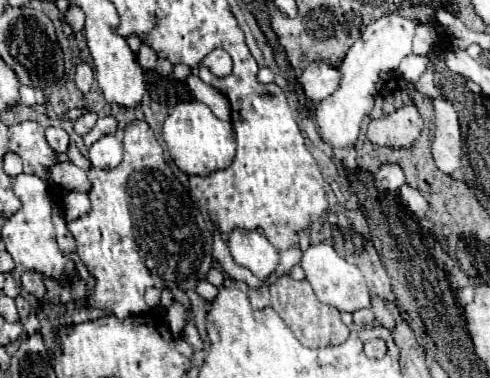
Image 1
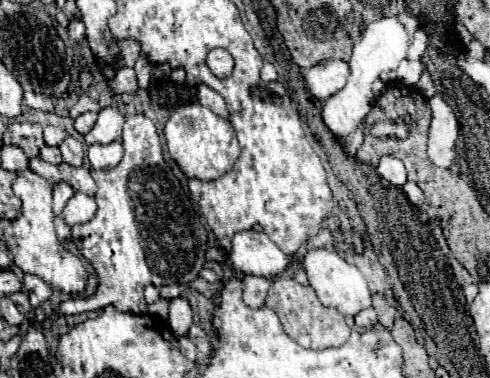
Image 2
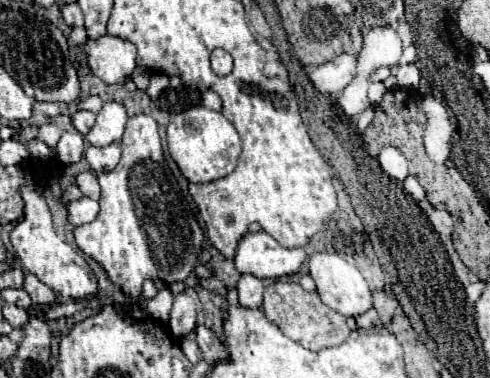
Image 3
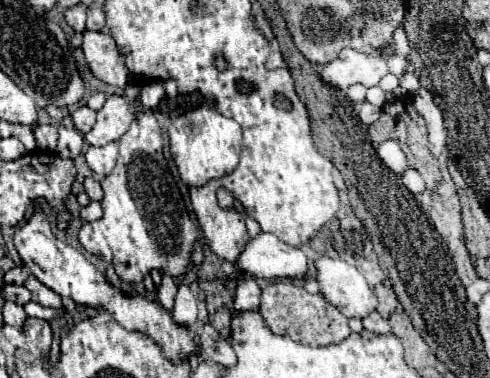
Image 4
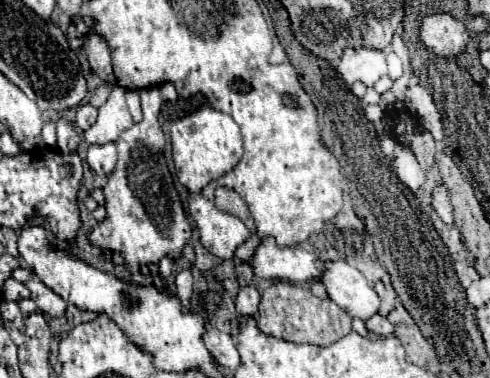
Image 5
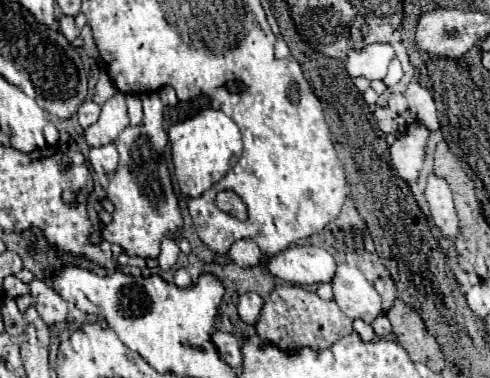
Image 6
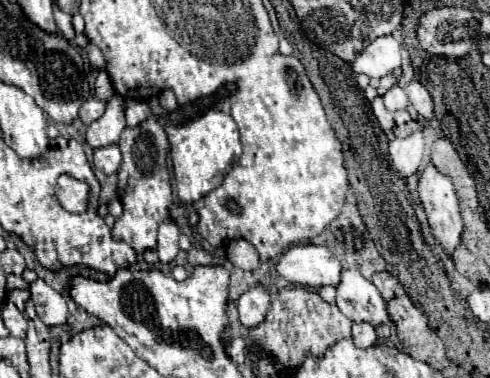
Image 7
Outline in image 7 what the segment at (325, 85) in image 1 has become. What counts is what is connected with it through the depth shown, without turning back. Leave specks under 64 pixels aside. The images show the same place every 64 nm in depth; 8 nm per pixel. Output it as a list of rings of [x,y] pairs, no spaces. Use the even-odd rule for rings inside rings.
[[[394,36],[376,38],[368,48],[364,48],[350,64],[352,72],[366,74],[370,78],[382,78],[392,68],[400,66],[400,44]]]

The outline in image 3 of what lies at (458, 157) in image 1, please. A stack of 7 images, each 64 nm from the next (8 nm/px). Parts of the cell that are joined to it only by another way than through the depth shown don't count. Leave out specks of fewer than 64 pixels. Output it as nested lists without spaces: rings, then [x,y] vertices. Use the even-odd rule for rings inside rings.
[[[422,96],[420,108],[424,108],[424,114],[428,118],[426,130],[424,130],[424,146],[432,162],[446,164],[450,158],[450,140],[454,134],[450,112],[442,104],[442,100],[434,96]]]

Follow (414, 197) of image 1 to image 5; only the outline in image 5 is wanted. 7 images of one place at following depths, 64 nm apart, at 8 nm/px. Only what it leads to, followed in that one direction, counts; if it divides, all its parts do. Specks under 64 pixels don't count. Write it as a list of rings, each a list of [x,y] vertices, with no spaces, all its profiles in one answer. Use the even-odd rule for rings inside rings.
[[[398,148],[396,154],[398,156],[396,156],[394,170],[396,170],[400,182],[406,184],[412,192],[416,192],[424,184],[424,172],[420,170],[418,162],[414,160],[412,152],[408,152],[408,148]]]

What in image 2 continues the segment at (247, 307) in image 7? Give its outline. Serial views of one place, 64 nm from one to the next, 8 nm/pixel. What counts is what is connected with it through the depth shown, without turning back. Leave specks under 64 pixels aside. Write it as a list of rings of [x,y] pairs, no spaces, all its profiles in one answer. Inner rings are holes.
[[[246,276],[244,278],[244,302],[250,308],[262,308],[268,296],[268,288],[270,288],[270,280]]]

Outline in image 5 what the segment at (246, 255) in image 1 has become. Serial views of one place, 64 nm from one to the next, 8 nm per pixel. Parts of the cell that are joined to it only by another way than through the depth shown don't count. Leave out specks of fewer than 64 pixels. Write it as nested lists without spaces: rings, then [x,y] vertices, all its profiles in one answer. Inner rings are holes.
[[[272,236],[260,240],[250,266],[258,278],[280,278],[294,284],[322,276],[322,258],[298,246],[280,248]]]

